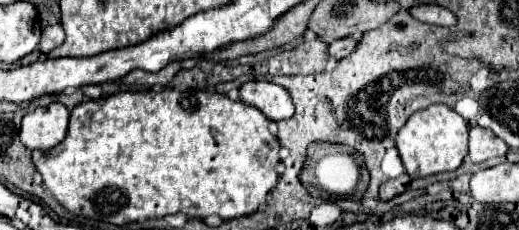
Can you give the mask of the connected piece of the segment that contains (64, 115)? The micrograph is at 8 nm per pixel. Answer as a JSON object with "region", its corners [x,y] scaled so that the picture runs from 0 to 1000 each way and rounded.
{"region":[[[119,448],[69,465],[50,491],[39,552],[39,613],[58,657],[92,657],[108,639],[131,570],[135,483]]]}

